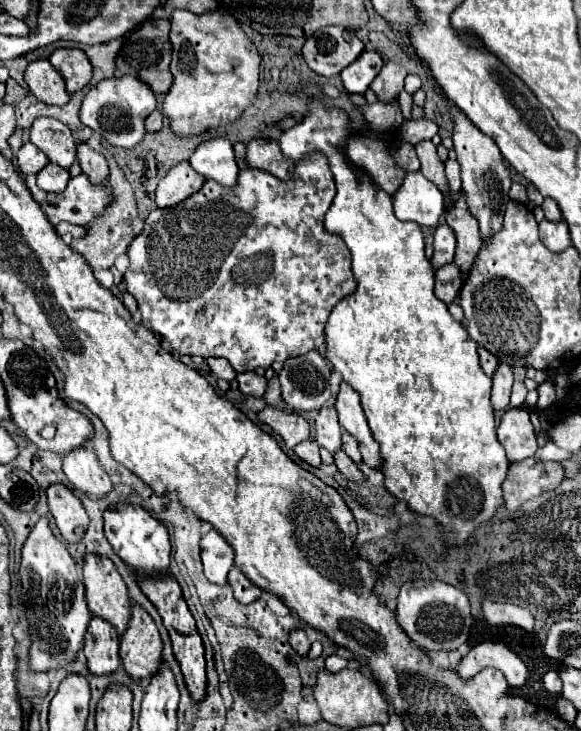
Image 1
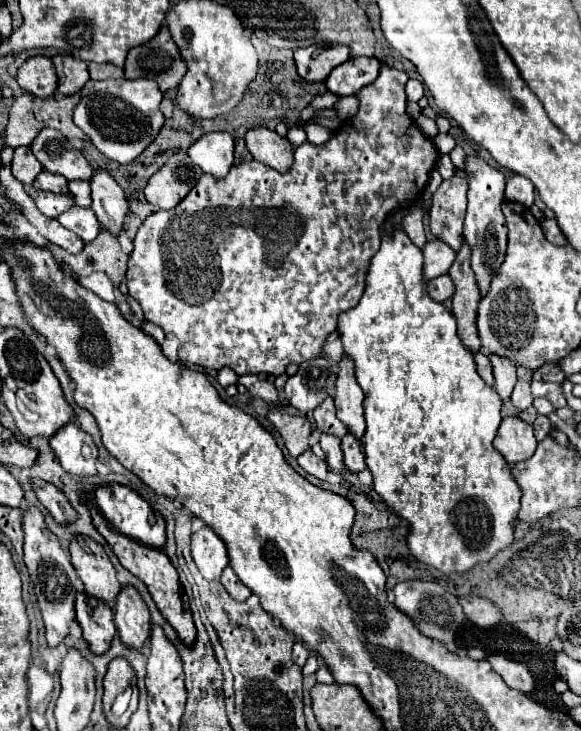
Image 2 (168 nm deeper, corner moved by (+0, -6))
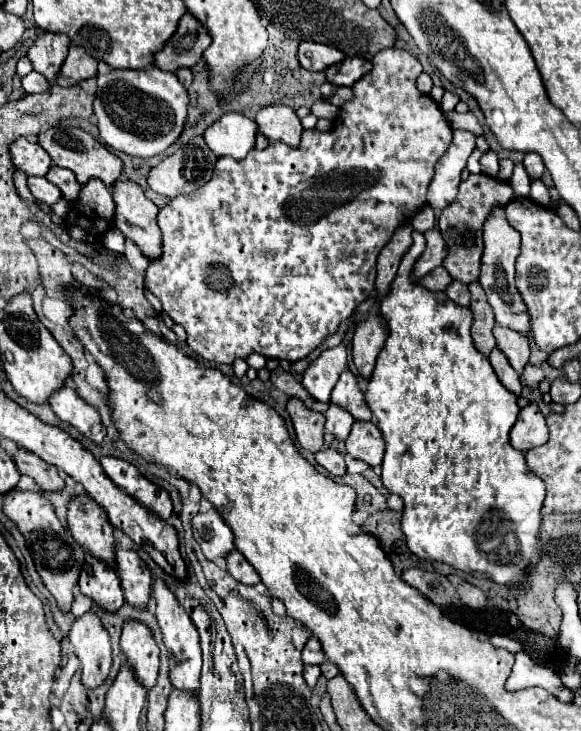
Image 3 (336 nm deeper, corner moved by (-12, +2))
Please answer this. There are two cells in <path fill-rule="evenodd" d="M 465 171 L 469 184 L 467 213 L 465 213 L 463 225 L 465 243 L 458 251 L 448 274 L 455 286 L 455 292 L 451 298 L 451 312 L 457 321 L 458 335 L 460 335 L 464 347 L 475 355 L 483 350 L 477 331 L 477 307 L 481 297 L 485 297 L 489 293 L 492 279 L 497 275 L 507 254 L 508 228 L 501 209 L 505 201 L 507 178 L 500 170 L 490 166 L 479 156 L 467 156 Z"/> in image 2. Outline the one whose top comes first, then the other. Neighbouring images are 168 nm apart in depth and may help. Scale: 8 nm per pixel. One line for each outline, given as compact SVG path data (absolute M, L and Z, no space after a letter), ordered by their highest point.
M467 156L465 171L469 188L467 190L467 213L465 213L463 236L465 244L468 244L470 248L470 267L476 277L478 289L480 289L480 297L485 297L491 289L493 277L497 275L507 254L508 228L501 209L505 201L507 178L500 170L487 164L479 156Z
M463 243L456 259L448 271L455 286L452 295L452 314L457 321L457 331L465 348L472 354L483 350L480 335L477 331L477 307L480 303L480 289L470 267L470 248Z

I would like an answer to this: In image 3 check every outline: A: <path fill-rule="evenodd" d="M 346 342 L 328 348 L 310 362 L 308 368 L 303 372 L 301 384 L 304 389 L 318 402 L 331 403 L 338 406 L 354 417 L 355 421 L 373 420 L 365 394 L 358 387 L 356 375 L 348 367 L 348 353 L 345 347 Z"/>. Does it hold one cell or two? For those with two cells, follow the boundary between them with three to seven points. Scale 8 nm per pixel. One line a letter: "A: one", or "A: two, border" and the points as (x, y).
A: two, border (348, 369), (338, 377), (333, 385), (329, 395), (330, 402)

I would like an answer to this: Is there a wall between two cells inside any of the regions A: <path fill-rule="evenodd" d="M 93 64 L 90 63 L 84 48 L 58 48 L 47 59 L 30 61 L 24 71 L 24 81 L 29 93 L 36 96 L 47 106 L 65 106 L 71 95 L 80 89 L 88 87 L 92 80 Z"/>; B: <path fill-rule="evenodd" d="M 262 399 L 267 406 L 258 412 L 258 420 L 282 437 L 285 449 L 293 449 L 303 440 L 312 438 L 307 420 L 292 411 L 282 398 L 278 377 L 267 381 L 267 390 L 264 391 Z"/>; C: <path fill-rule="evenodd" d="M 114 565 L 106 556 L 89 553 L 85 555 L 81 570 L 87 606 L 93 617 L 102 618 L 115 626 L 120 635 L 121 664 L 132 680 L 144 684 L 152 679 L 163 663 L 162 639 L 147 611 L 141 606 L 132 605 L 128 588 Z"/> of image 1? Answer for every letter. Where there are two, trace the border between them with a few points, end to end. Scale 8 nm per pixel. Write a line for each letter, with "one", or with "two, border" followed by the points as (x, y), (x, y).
A: two, border (47, 58), (49, 63), (63, 77), (65, 89), (70, 95)
B: two, border (267, 405), (280, 409), (293, 412)
C: two, border (132, 605), (127, 627), (121, 635)

